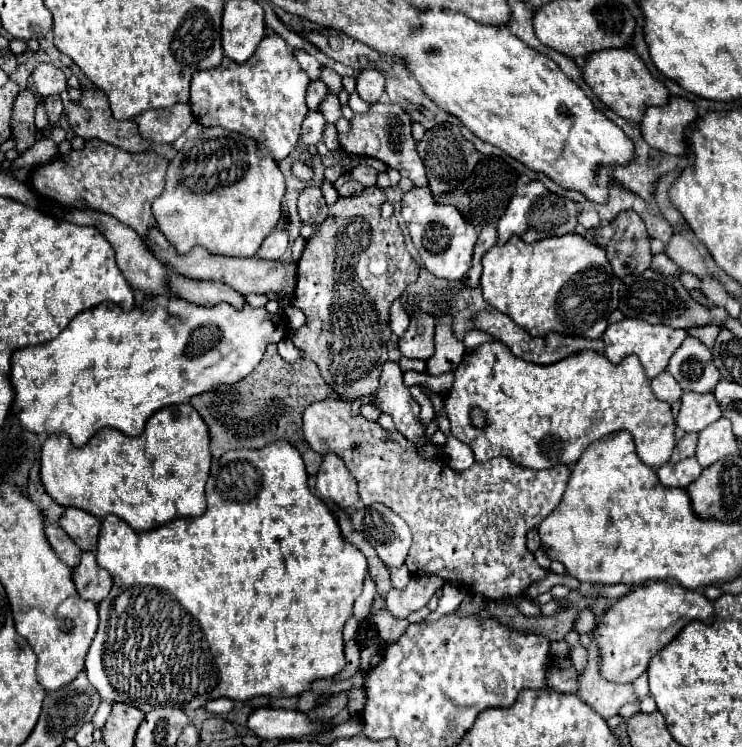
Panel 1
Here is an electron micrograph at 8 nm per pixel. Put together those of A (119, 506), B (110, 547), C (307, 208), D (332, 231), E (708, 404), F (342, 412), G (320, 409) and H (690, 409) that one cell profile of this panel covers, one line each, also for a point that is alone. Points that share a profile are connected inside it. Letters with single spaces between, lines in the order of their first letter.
A
B
C
D
E H
F G

